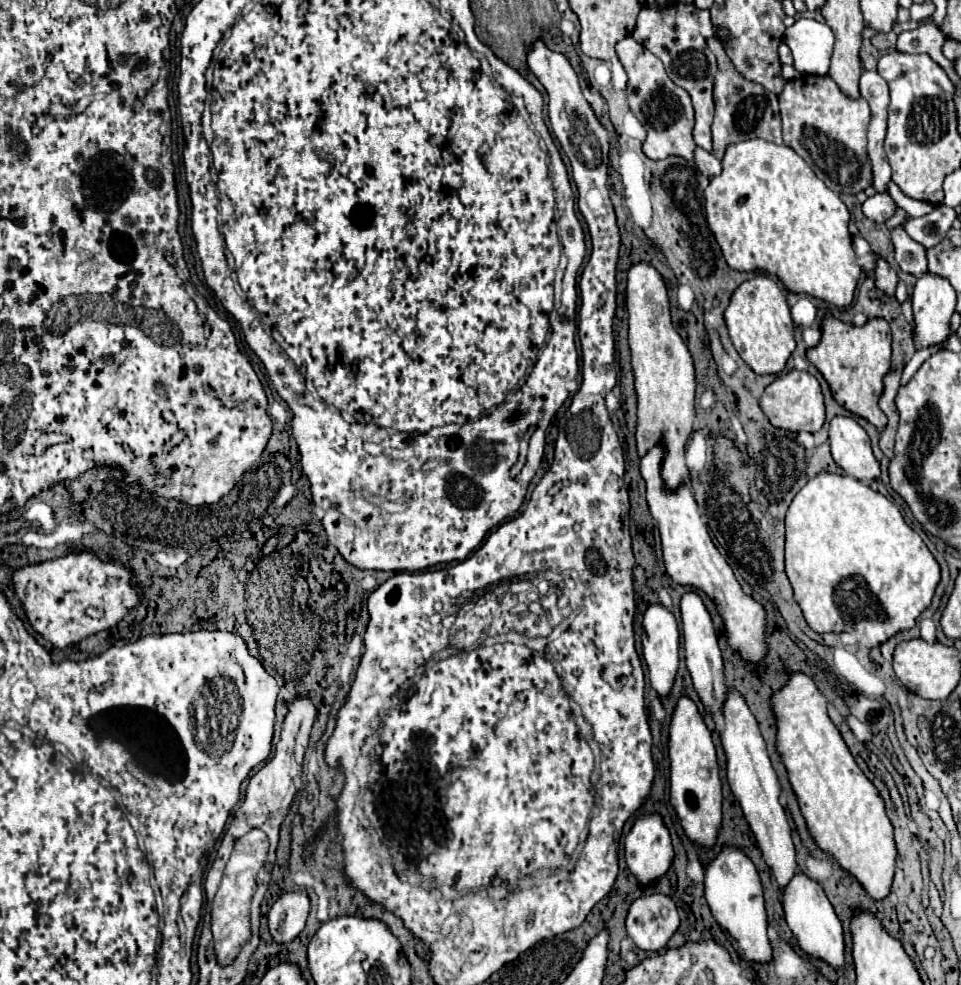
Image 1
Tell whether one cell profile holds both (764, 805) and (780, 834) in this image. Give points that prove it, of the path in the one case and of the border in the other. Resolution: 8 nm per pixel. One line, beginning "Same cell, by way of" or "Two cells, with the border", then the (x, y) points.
Same cell, by way of (774, 823)

